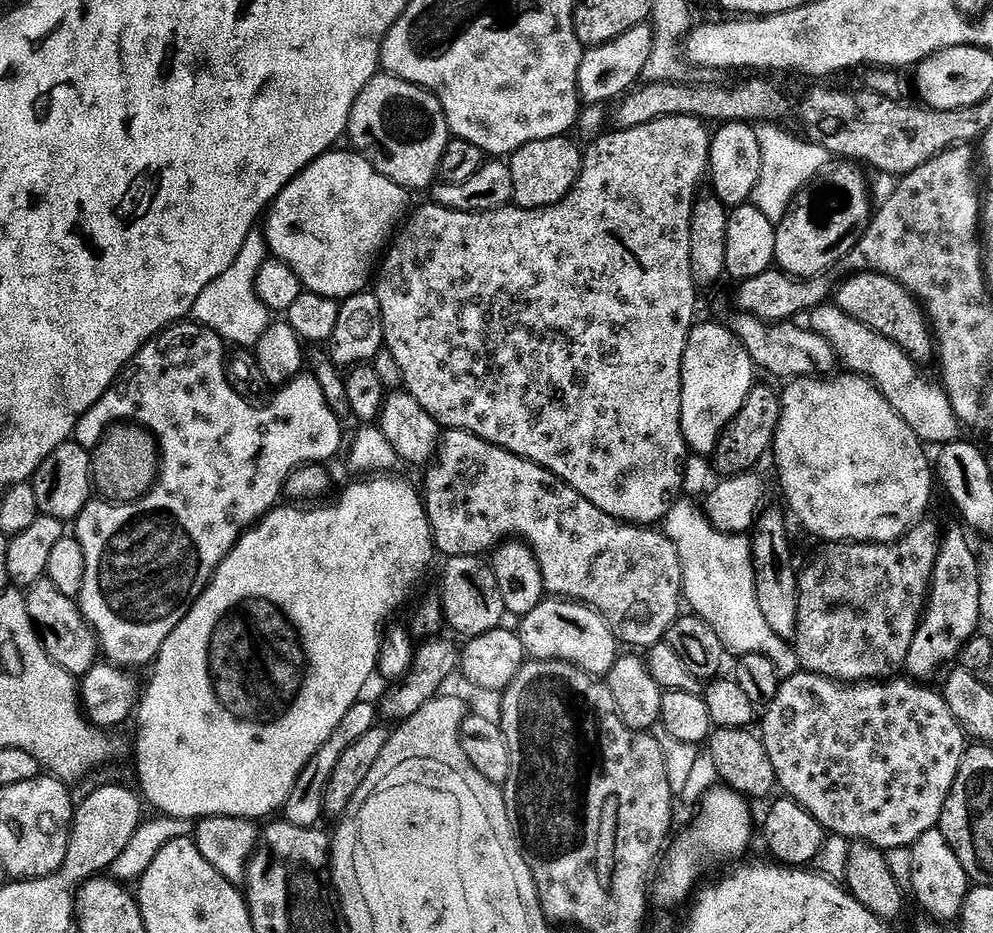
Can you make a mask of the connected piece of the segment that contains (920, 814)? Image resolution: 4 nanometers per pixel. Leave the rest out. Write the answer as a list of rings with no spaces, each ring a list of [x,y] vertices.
[[[803,670],[796,673],[795,676],[789,676],[783,681],[778,690],[778,694],[774,698],[774,702],[767,705],[765,714],[762,716],[762,724],[764,720],[764,732],[762,731],[762,739],[764,745],[766,746],[766,754],[770,754],[770,762],[774,765],[774,774],[776,775],[776,783],[778,785],[779,791],[783,793],[785,797],[789,800],[796,800],[800,803],[807,812],[810,813],[814,818],[818,818],[818,822],[824,828],[825,833],[831,834],[833,836],[844,836],[850,842],[863,842],[866,844],[873,844],[876,848],[881,850],[889,850],[893,848],[907,848],[914,843],[918,838],[922,838],[922,834],[926,834],[931,828],[937,827],[940,822],[940,815],[942,810],[946,806],[946,798],[950,794],[950,790],[954,786],[954,778],[958,778],[958,770],[962,766],[962,758],[964,757],[966,751],[966,733],[964,727],[961,726],[958,718],[950,712],[950,706],[944,701],[943,695],[939,691],[936,692],[932,688],[927,688],[927,683],[917,682],[912,678],[903,678],[904,680],[896,680],[900,678],[884,678],[879,682],[837,682],[834,680],[828,680],[824,676],[816,676],[813,672],[805,672]]]

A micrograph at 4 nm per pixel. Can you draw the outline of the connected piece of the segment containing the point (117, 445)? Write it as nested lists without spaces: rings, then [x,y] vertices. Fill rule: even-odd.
[[[138,426],[109,429],[93,451],[93,485],[111,503],[140,500],[152,488],[159,473],[159,445],[154,436]]]

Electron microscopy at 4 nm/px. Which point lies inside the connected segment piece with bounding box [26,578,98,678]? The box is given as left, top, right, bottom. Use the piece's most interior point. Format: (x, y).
(70, 643)

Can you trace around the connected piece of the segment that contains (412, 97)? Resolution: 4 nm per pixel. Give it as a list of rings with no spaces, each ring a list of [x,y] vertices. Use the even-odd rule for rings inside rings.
[[[377,74],[362,94],[358,94],[348,119],[346,136],[352,139],[351,147],[355,151],[399,188],[428,190],[437,183],[440,175],[440,163],[442,154],[446,154],[450,129],[436,95],[396,76]]]

